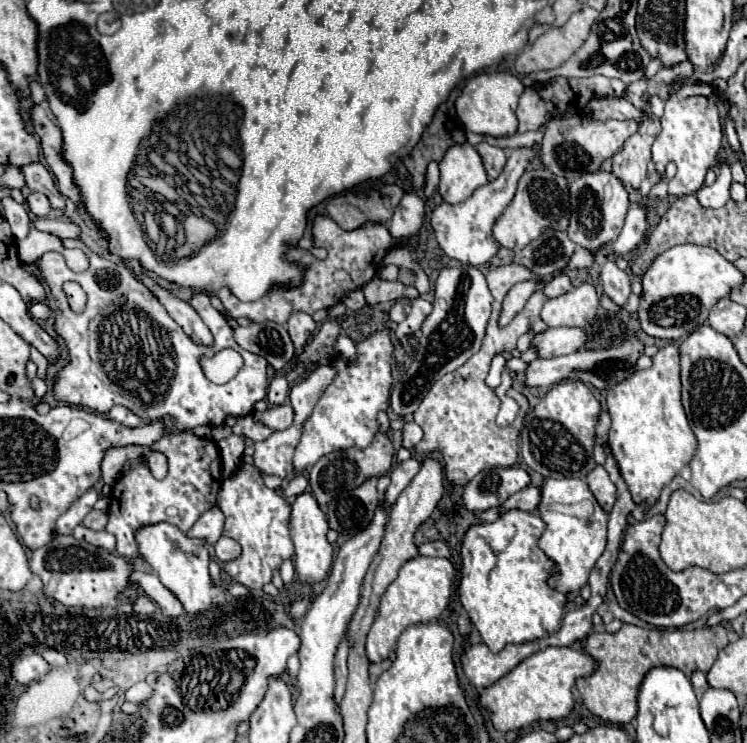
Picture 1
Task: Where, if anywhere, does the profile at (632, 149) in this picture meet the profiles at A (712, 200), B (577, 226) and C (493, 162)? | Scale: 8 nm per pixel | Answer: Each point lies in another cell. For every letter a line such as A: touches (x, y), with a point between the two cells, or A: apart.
A: apart
B: touches (618, 177)
C: apart

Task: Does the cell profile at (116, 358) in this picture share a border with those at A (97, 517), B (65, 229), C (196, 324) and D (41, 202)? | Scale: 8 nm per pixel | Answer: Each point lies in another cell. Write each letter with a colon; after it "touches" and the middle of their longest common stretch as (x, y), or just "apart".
A: apart
B: touches (70, 238)
C: touches (175, 320)
D: apart

